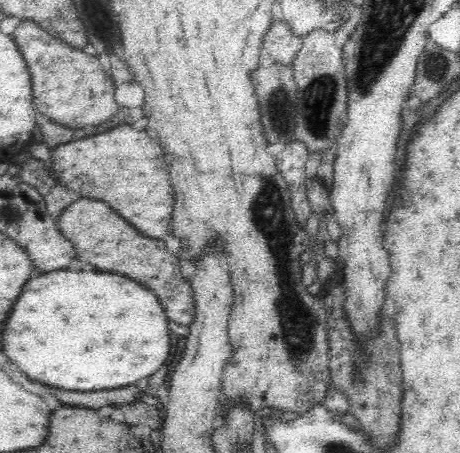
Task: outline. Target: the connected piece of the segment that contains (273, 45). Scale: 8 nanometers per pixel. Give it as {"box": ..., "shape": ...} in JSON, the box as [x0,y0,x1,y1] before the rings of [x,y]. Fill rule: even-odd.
{"box":[263,19,303,68],"shape":[[[273,19],[271,27],[264,35],[263,46],[273,63],[291,68],[297,52],[302,48],[302,43],[303,40],[293,35],[285,22]]]}

